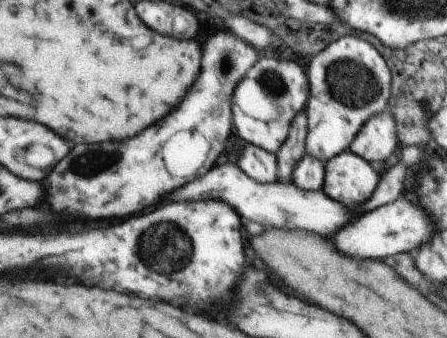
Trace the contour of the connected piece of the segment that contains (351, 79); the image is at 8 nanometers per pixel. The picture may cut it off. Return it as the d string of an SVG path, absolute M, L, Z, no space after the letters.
M349 33L331 42L309 62L306 75L310 86L305 112L308 118L306 153L322 161L329 161L350 148L361 127L372 117L389 109L393 90L392 72L383 56L375 49L367 36L351 36Z

